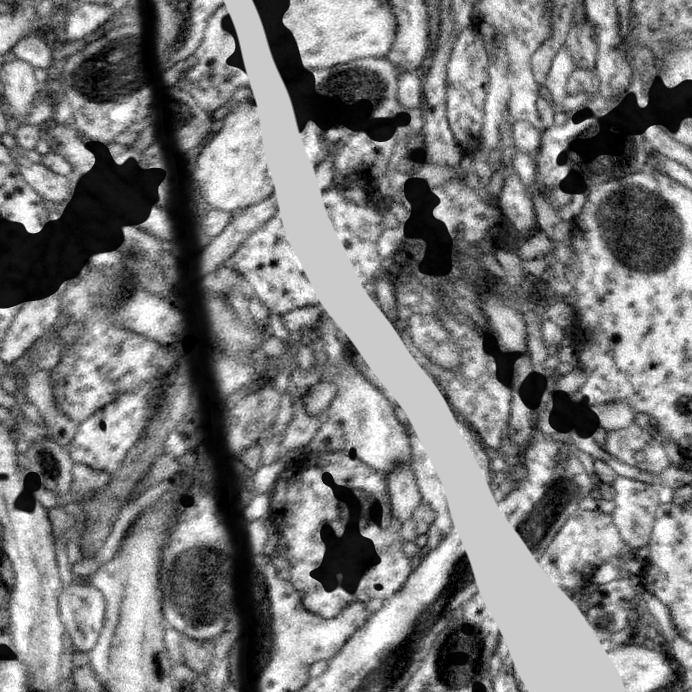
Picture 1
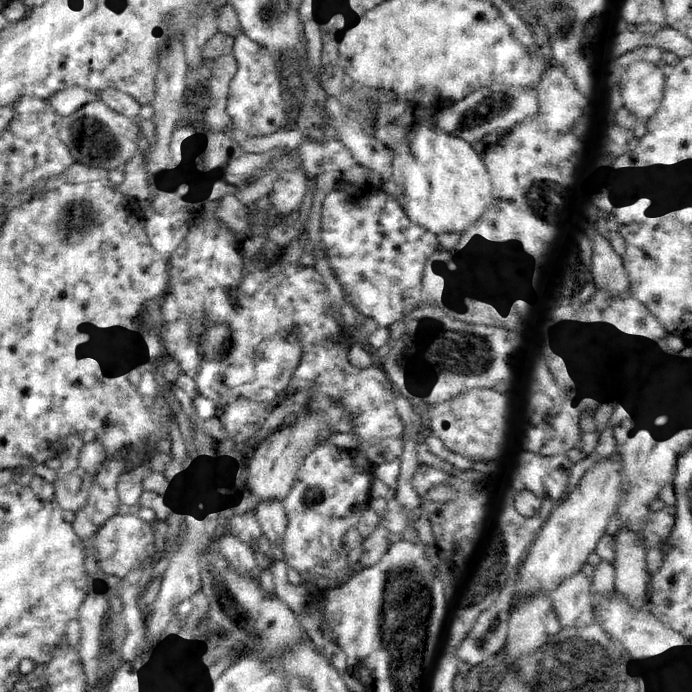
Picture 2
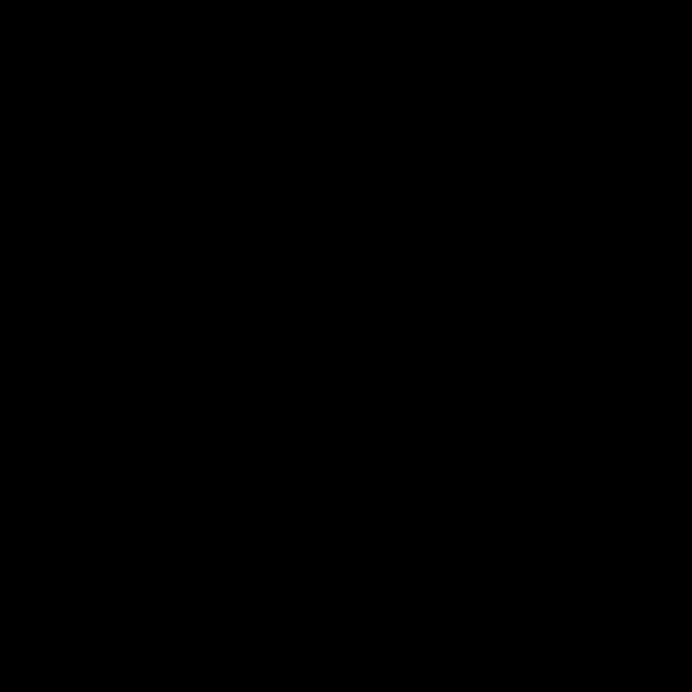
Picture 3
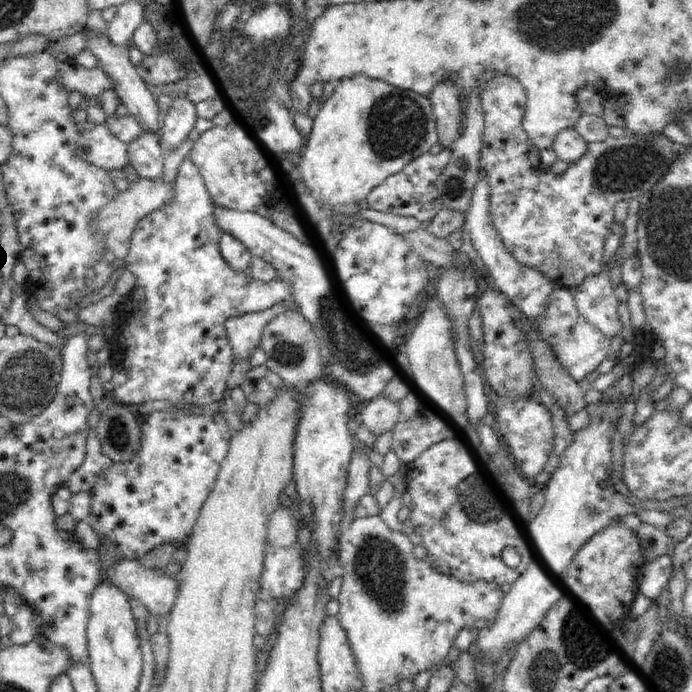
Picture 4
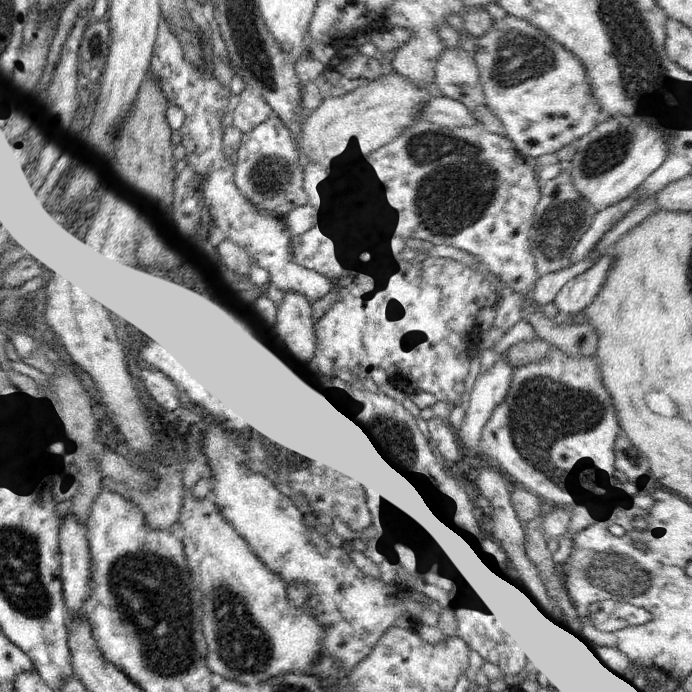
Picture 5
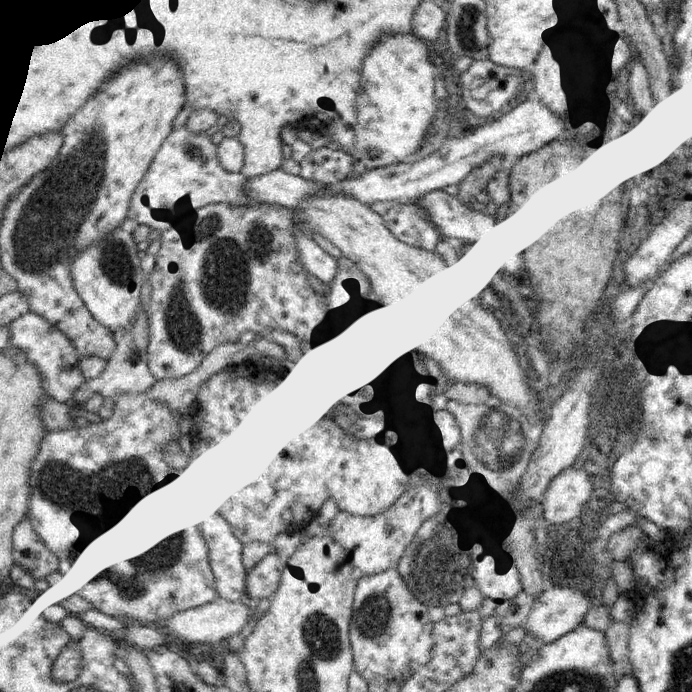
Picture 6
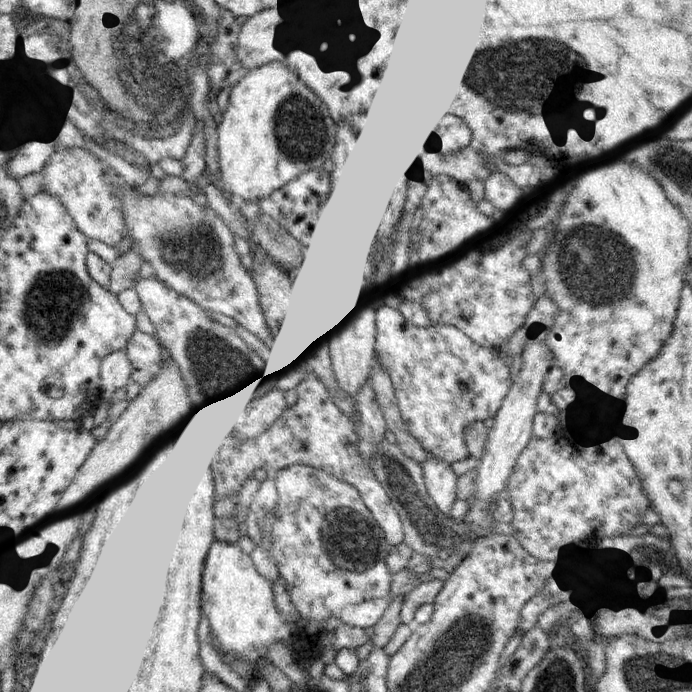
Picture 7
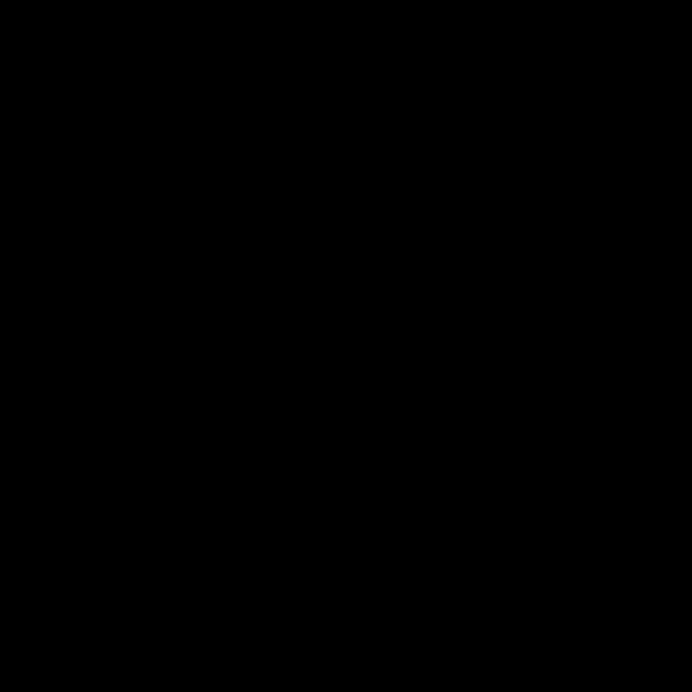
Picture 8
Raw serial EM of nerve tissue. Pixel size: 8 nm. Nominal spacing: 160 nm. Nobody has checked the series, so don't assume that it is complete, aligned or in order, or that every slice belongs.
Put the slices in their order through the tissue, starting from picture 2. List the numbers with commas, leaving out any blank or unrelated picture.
2, 1, 4, 7, 6, 5

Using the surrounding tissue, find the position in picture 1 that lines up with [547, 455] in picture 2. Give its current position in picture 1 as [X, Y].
[107, 485]

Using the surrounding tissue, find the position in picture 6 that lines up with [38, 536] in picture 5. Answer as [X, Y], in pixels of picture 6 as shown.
[669, 646]

